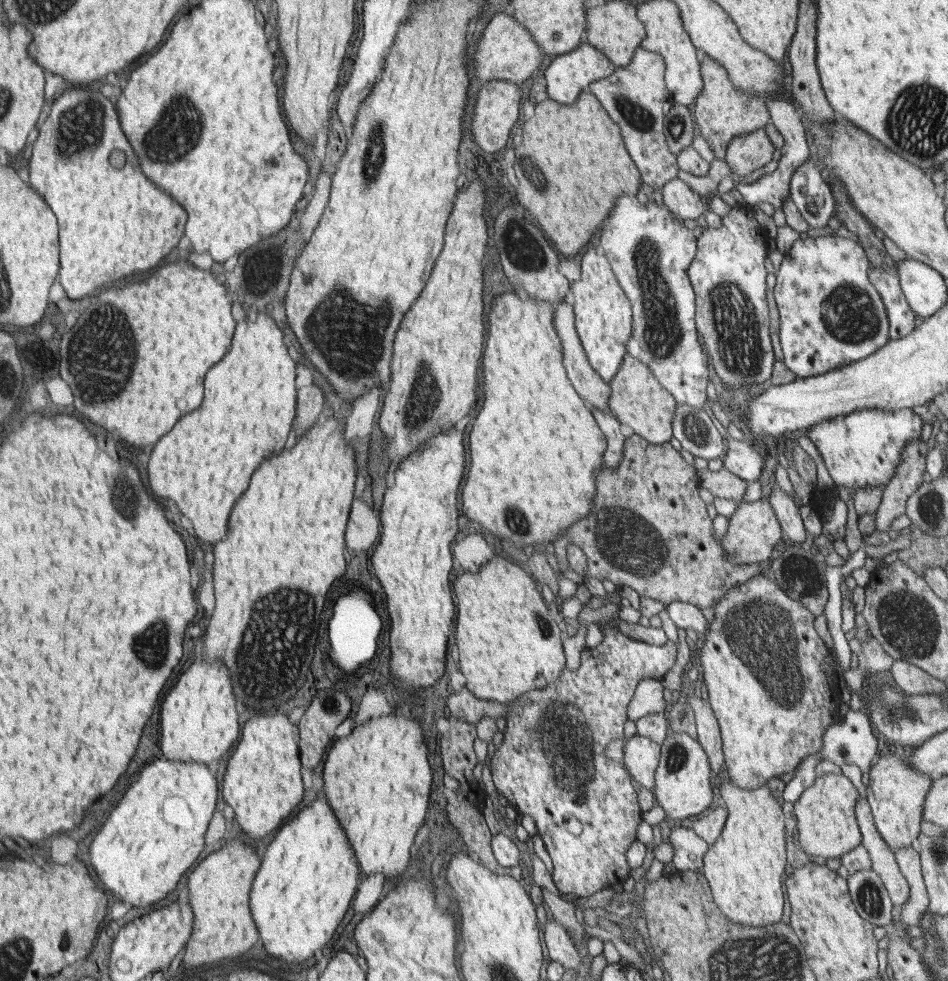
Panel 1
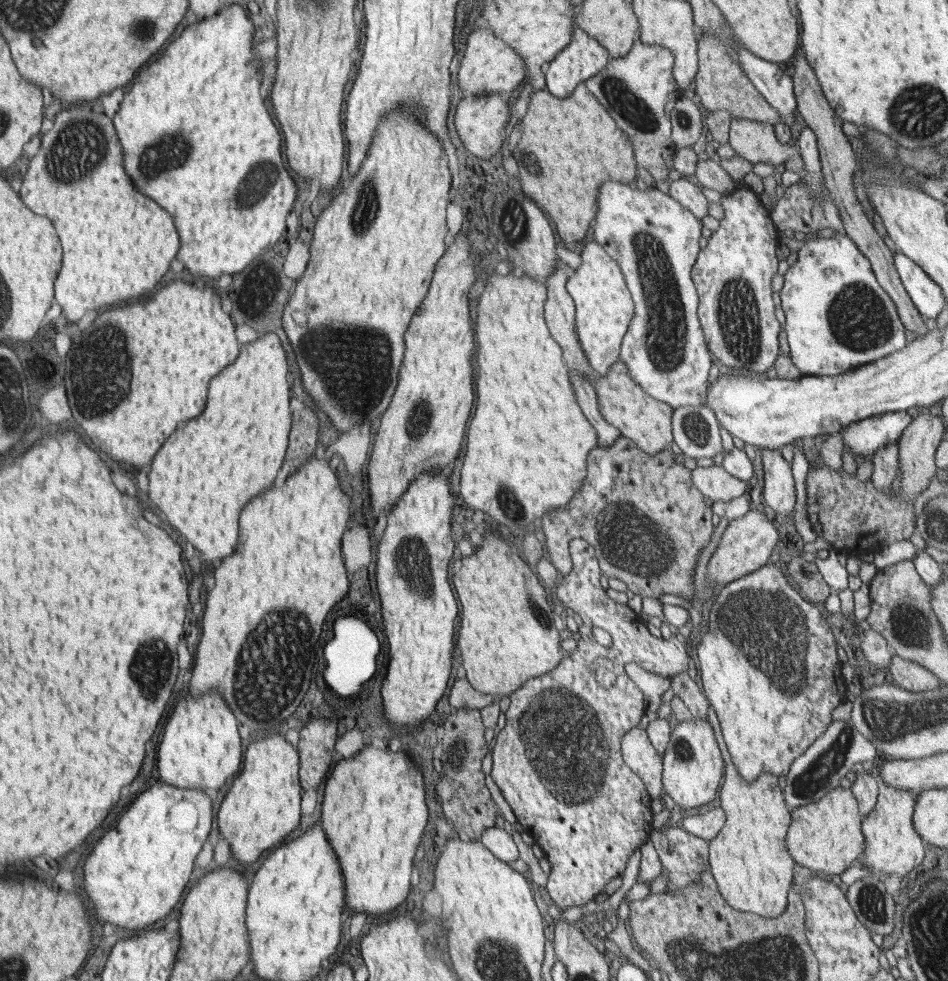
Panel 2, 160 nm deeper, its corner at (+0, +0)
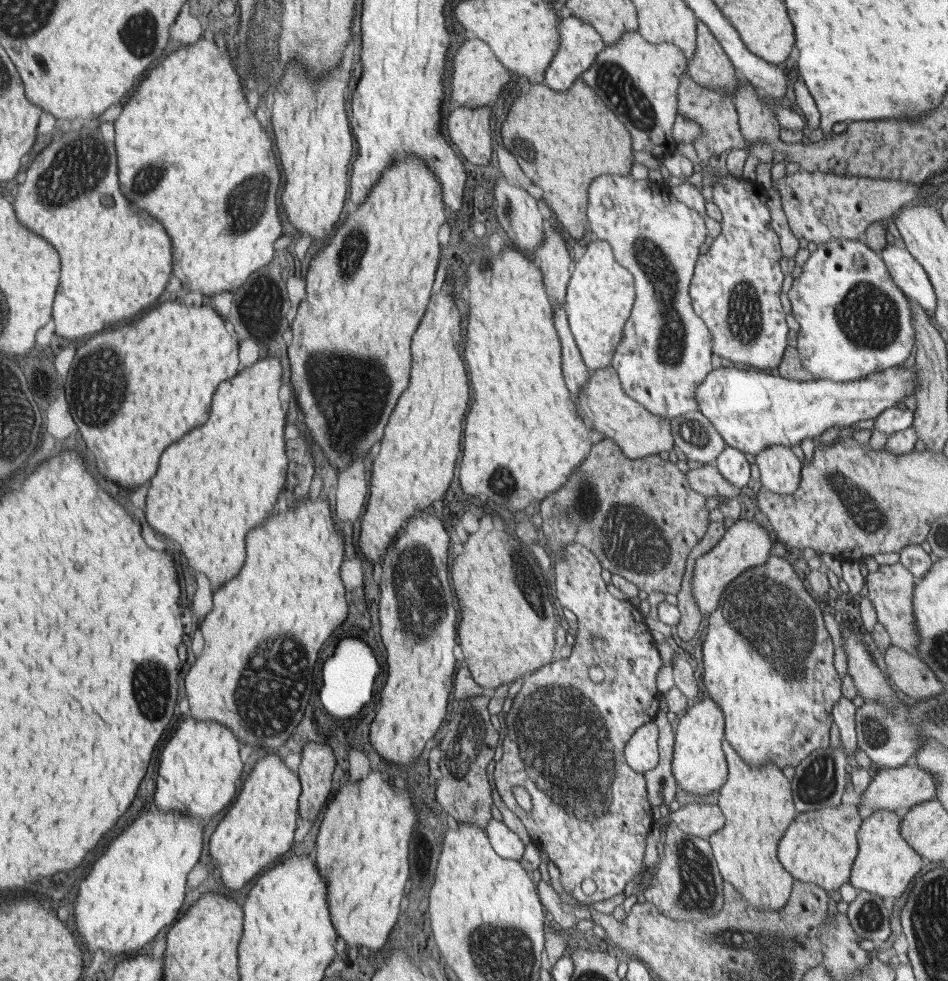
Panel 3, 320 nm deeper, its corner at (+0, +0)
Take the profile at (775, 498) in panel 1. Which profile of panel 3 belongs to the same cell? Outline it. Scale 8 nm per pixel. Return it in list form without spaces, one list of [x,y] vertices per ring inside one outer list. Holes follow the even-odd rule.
[[[770,446],[756,455],[762,487],[773,493],[792,494],[801,481],[803,463],[790,447]]]

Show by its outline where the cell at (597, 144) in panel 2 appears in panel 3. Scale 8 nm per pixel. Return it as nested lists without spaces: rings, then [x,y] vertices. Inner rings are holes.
[[[578,77],[567,91],[552,90],[544,82],[530,85],[526,94],[517,92],[511,108],[502,122],[500,130],[502,144],[514,154],[520,162],[520,168],[536,186],[544,190],[544,202],[555,213],[554,220],[566,228],[574,238],[582,238],[588,232],[587,204],[590,182],[602,174],[620,174],[626,176],[635,163],[631,134],[617,116],[604,104],[604,101]]]

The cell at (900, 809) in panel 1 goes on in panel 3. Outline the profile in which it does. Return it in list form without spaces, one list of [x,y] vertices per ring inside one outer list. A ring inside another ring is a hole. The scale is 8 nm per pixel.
[[[875,810],[864,815],[857,832],[858,855],[851,869],[849,882],[856,891],[866,891],[880,898],[900,898],[911,880],[922,872],[922,857],[902,838],[899,814],[889,810]]]

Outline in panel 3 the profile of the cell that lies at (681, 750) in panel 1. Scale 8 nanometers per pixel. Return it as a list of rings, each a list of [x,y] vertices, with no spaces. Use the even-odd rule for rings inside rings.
[[[710,697],[690,703],[687,711],[676,721],[672,772],[677,786],[690,796],[699,798],[716,792],[728,776],[727,760],[722,748],[725,739],[725,718],[722,709]]]

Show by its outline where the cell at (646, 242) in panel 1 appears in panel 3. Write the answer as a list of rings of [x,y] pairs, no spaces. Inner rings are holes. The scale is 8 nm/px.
[[[631,174],[600,176],[590,184],[588,231],[610,243],[614,258],[632,273],[636,289],[631,315],[610,366],[617,371],[622,389],[632,401],[644,406],[648,412],[670,420],[698,409],[696,390],[713,370],[711,332],[694,312],[688,292],[700,246],[708,235],[705,217],[680,202],[669,188],[648,178],[636,180]]]

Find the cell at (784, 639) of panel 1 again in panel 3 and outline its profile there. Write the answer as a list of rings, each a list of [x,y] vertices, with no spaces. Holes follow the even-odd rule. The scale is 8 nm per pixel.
[[[776,555],[768,557],[768,560],[760,566],[747,568],[739,574],[725,589],[720,597],[715,611],[709,615],[708,632],[702,646],[704,675],[703,683],[708,691],[708,696],[722,709],[725,718],[725,738],[733,746],[733,749],[751,766],[759,767],[772,763],[781,769],[784,766],[796,767],[812,751],[826,748],[830,745],[830,726],[832,726],[832,711],[834,706],[842,698],[840,692],[841,679],[834,669],[834,645],[832,637],[822,619],[823,612],[806,589],[798,574],[786,559]]]

